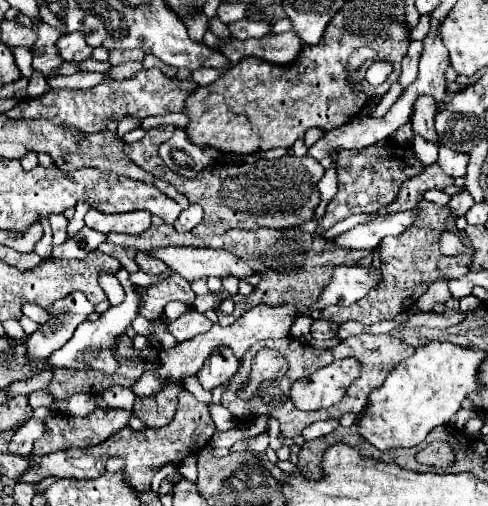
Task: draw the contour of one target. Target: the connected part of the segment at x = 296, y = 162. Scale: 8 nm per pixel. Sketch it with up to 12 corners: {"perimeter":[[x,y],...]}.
{"perimeter":[[170,124],[126,156],[170,182],[204,220],[192,234],[312,220],[324,168],[286,154],[180,178],[154,154]]}

